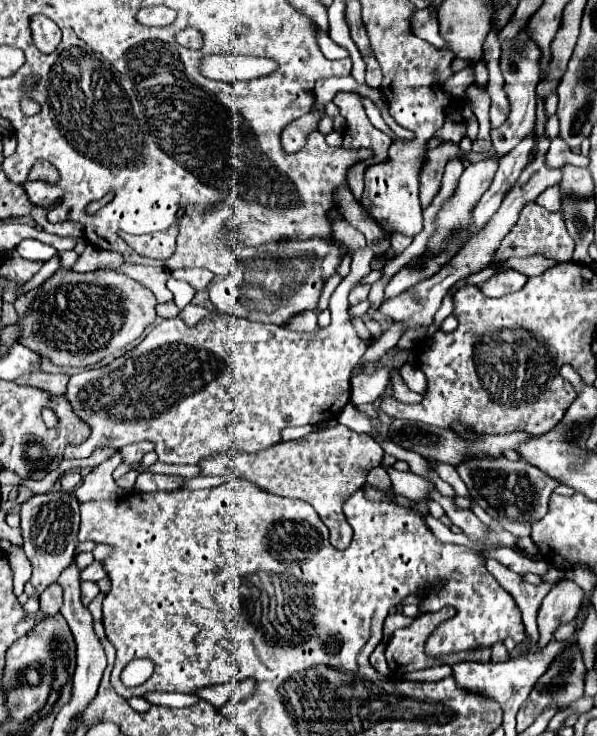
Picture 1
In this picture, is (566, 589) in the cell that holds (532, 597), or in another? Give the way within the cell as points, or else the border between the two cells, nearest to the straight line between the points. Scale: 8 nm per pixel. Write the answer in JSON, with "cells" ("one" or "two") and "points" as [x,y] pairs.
{"cells":"two","points":[[536,647],[539,641],[538,611],[543,603],[543,598],[549,594],[551,588],[557,583]]}

